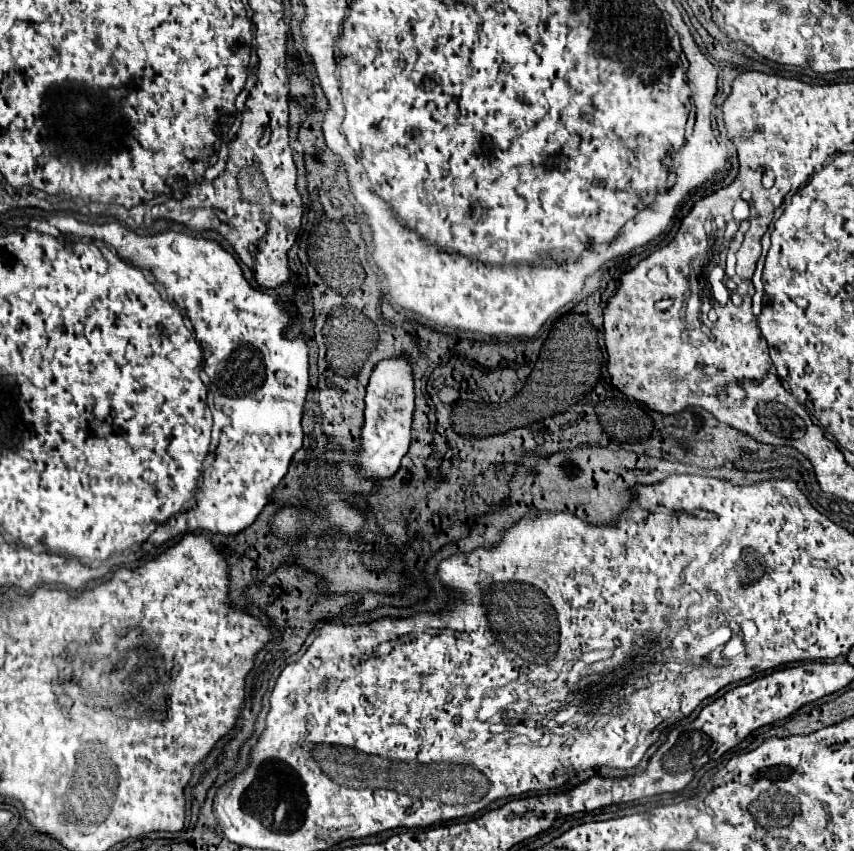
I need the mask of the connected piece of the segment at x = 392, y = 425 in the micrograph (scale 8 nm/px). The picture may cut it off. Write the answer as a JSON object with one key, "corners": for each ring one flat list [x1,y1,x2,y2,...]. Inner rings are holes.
{"corners":[[405,354,381,360,373,372,365,396,365,426,361,432,361,452,359,470,367,478,391,478,401,458,409,450,411,442,411,420,415,410,415,388,413,388,413,368]]}

